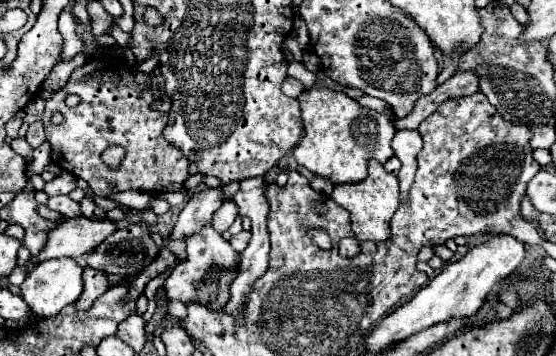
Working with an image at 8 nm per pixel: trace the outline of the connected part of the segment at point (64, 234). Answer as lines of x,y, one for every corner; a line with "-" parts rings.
64,219
50,235
46,247
40,251
40,261
54,257
78,259
94,251
106,237
116,231
116,223
110,219

